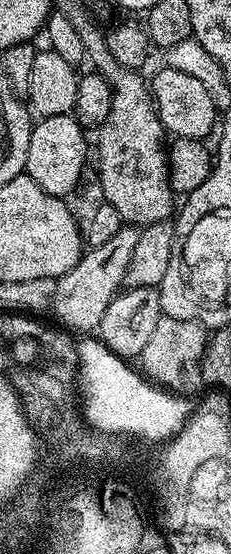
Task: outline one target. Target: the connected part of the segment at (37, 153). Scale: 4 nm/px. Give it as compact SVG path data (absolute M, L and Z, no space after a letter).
M55 114L55 118L40 118L31 130L31 142L27 142L25 172L47 194L69 198L81 180L85 168L85 155L90 155L91 144L85 141L86 129L73 114Z

